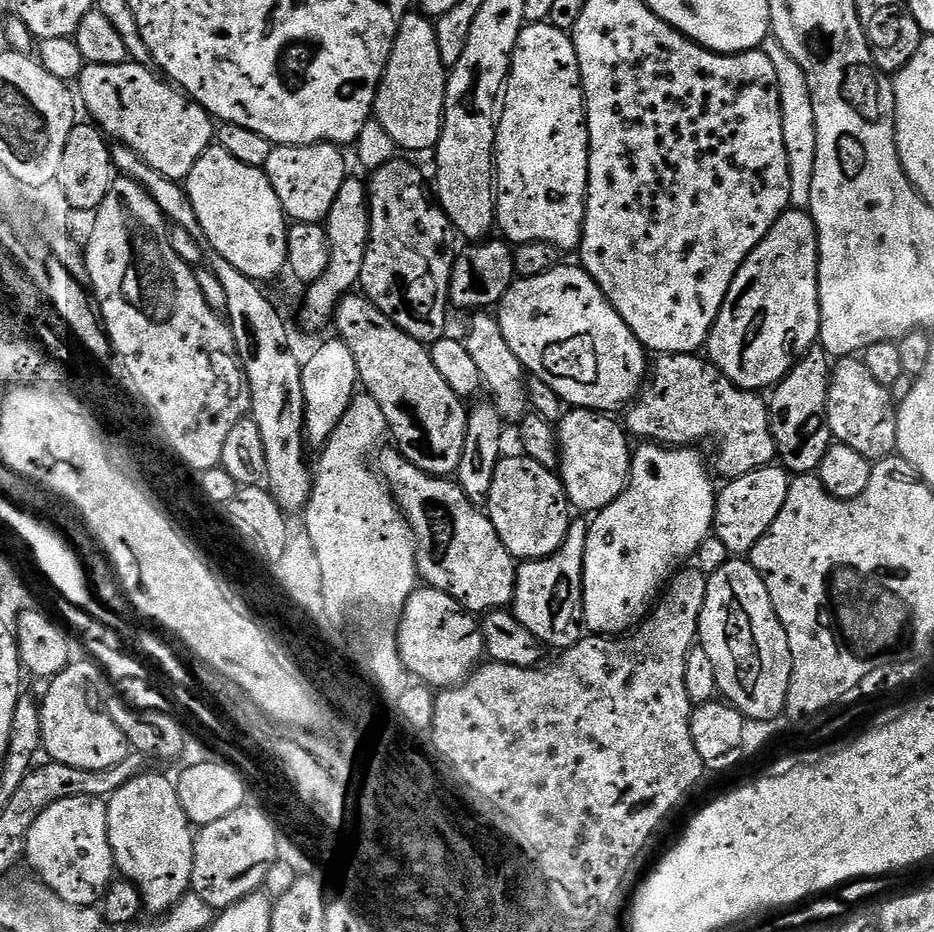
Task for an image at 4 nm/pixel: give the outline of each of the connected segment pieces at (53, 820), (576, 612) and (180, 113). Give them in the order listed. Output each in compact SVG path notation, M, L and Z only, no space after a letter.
M79 796L43 808L28 831L26 860L32 863L42 883L66 902L79 908L99 905L114 879L116 866L108 837L107 803L100 798Z
M573 519L562 546L541 560L525 560L516 569L516 593L510 608L518 622L549 649L573 648L582 639L584 622L584 559L589 521Z
M85 63L78 87L79 99L82 104L84 99L89 114L93 116L89 117L105 137L136 151L149 166L170 180L187 181L190 170L194 170L194 162L198 162L213 143L214 117L181 89L157 75L149 65Z

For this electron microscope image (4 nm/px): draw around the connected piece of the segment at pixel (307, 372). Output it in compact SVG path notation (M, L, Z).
M339 338L328 340L309 360L302 364L302 394L304 395L304 434L309 445L323 446L334 434L334 430L342 422L353 396L358 392L358 366L354 354L350 354L350 346L346 346Z

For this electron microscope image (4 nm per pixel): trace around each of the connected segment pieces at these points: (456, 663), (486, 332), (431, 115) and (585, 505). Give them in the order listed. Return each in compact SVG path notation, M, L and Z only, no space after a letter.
M427 586L417 587L406 602L399 622L399 643L400 661L413 677L436 690L463 684L486 656L481 621L450 594Z
M476 314L468 324L468 347L469 357L474 358L475 365L481 371L483 387L488 390L491 403L495 404L500 412L500 417L505 422L519 422L529 415L530 412L530 380L526 375L522 362L514 358L514 350L506 344L506 338L502 336L500 324L495 315Z
M409 11L400 24L400 33L392 47L384 76L380 79L380 89L376 92L375 119L386 126L386 134L394 138L397 149L411 154L418 150L433 150L440 140L440 131L444 125L444 91L448 85L446 69L438 54L438 38L435 23L419 11Z
M572 408L565 411L558 425L562 459L558 469L564 493L573 509L581 508L584 514L601 512L614 503L628 487L628 475L632 473L633 449L628 448L630 436L611 415L591 412L588 408Z

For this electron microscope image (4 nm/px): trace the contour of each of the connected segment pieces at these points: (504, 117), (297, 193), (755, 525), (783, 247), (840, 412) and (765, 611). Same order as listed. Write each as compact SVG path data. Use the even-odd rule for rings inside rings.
M550 23L529 24L518 34L518 42L514 46L512 68L508 71L508 82L502 93L502 107L498 112L496 125L496 171L494 183L496 186L496 223L501 228L503 239L513 245L526 242L550 242L560 249L561 253L575 253L580 246L580 239L584 233L584 201L588 198L588 122L584 115L584 87L580 85L580 67L578 54L572 45L571 35L558 30Z
M326 143L281 144L273 147L263 169L289 221L318 224L330 214L330 206L334 206L334 198L338 198L338 190L342 190L342 182L349 175L348 164L340 152L343 151L337 145Z
M769 466L759 468L737 480L729 480L719 489L716 497L716 513L712 523L712 532L722 538L729 554L748 554L761 538L774 526L786 494L790 476L783 467Z
M789 210L774 222L770 234L746 258L738 270L726 302L714 322L706 345L707 359L726 374L738 388L768 390L780 383L800 357L817 343L820 335L820 299L818 298L818 266L820 243L816 223L804 210Z
M840 358L832 364L832 378L828 381L828 425L832 431L832 439L837 444L850 446L850 450L858 450L870 461L884 459L896 452L896 410L898 404L892 400L889 389L882 387L866 370L863 359Z
M730 558L717 572L708 576L706 602L702 602L700 615L698 644L706 650L706 654L710 654L719 695L732 707L737 708L745 718L775 720L785 715L792 677L790 642L774 610L774 602L770 602L770 590L766 590L766 582L762 582L758 570L754 570L754 566L747 559Z

